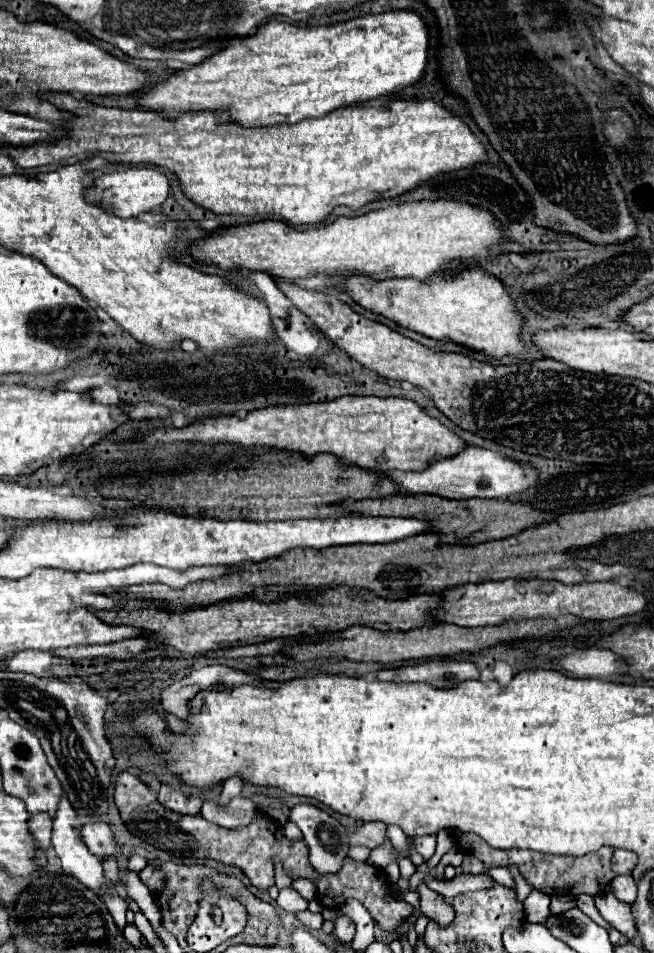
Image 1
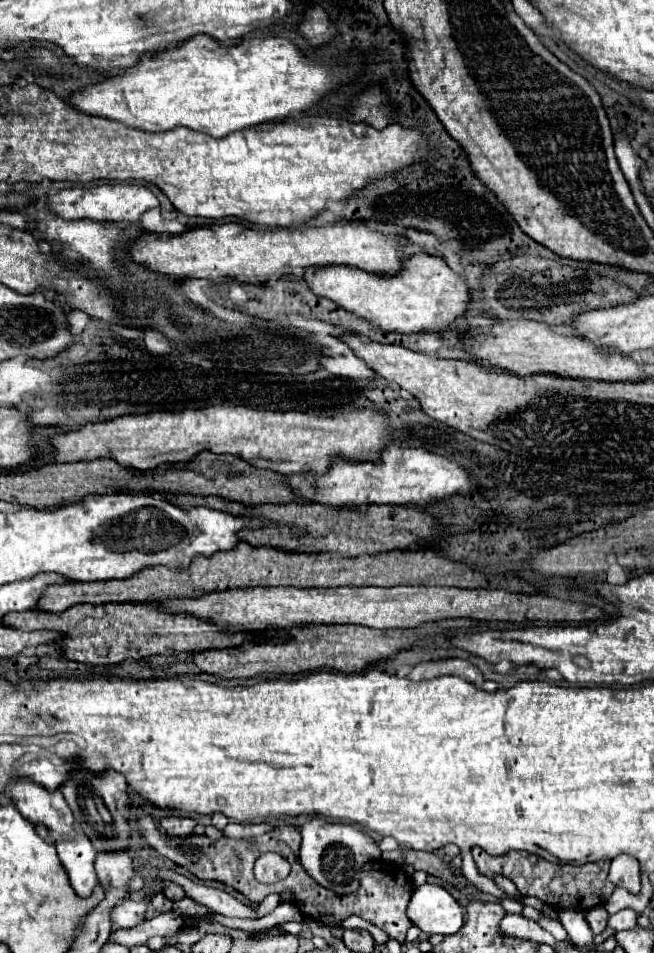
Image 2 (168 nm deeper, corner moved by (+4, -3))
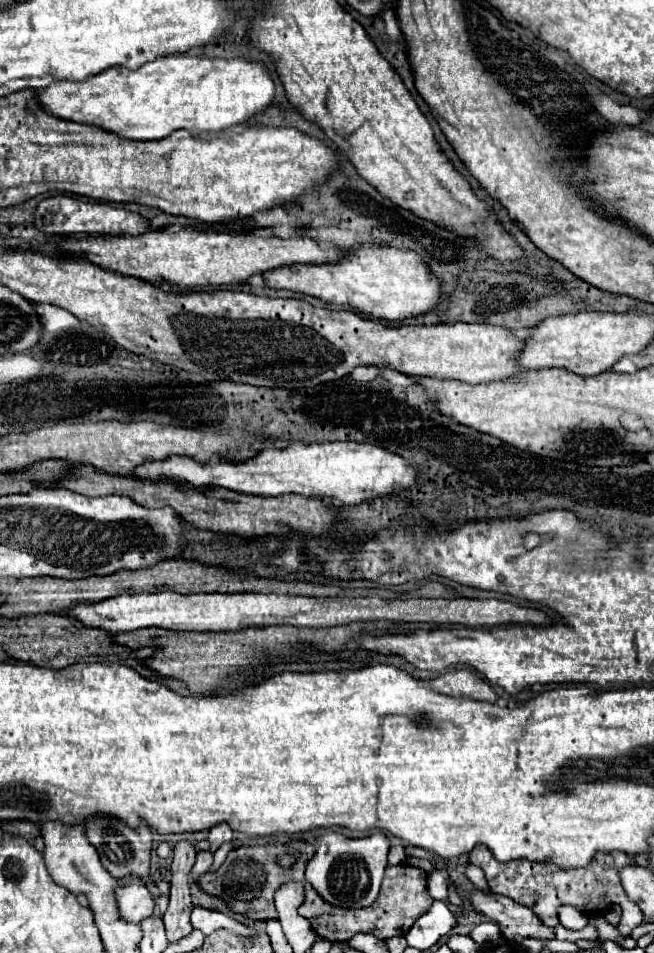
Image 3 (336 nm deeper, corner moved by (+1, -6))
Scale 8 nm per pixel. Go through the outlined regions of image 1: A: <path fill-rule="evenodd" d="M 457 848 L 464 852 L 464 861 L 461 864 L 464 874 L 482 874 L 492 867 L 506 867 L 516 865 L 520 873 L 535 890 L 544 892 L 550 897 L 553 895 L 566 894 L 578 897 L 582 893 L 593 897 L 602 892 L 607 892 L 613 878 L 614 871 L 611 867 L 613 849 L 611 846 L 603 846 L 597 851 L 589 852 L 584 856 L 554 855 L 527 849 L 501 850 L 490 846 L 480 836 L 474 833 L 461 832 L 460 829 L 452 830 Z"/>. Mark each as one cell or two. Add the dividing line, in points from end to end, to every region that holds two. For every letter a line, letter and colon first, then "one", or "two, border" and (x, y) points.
A: two, border (465, 854), (471, 853), (486, 869)

